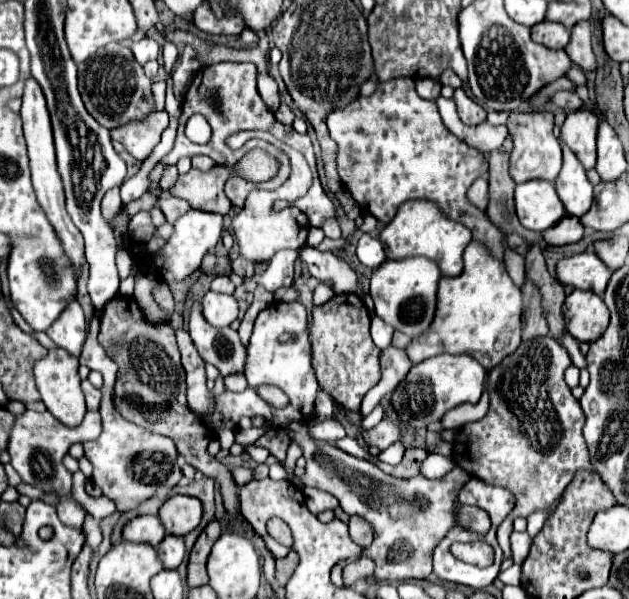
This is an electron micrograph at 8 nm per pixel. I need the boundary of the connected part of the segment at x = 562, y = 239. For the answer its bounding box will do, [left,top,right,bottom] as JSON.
[543,215,585,245]

